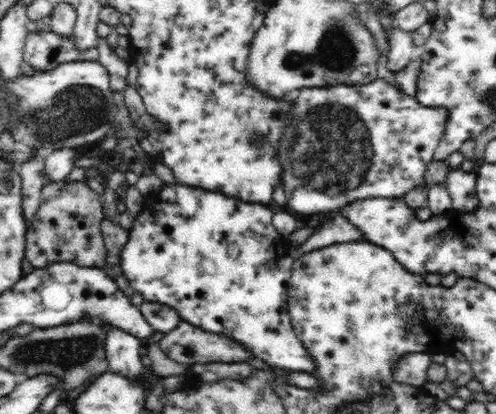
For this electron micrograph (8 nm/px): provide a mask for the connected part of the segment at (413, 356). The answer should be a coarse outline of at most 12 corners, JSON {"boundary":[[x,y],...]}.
{"boundary":[[407,353],[396,361],[393,379],[427,382],[430,353]]}

